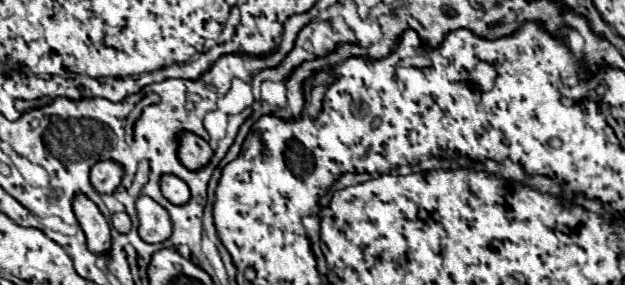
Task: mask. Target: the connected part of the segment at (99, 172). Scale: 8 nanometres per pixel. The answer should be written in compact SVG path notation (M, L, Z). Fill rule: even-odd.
M108 159L108 161L100 161L92 167L90 181L98 193L112 193L120 185L122 175L124 175L124 167L120 167L120 163L116 163L116 161Z

